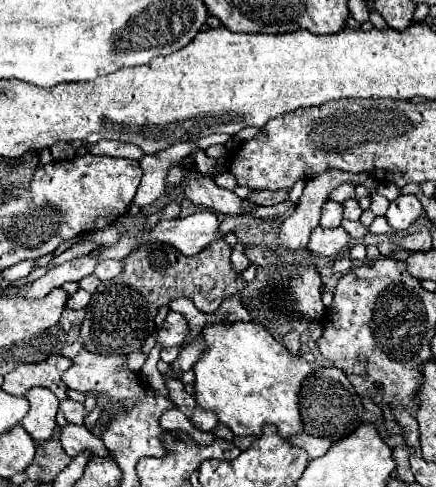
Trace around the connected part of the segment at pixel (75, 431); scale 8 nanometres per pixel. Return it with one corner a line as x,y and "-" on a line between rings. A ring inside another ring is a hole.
85,425
59,427
59,441
63,445
63,451
69,457
75,457
85,449
89,449
93,455
99,455
99,457
111,457
111,453
105,449
103,441
99,437
93,437

